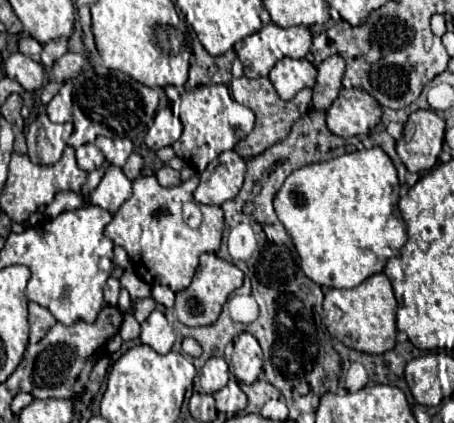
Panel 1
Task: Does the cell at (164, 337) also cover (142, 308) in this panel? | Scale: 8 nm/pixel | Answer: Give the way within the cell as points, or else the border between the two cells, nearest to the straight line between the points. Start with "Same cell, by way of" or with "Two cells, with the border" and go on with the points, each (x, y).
Two cells, with the border (141, 324), (150, 316), (150, 313), (152, 313), (153, 310), (159, 309), (160, 311), (167, 313)

